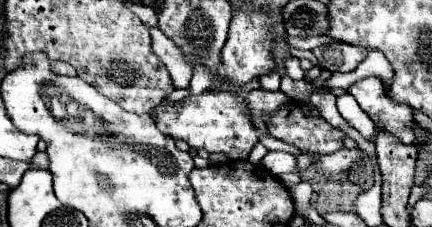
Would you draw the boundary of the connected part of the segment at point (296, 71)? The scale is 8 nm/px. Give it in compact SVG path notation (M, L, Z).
M289 57L285 60L284 68L286 74L293 80L302 80L305 77L305 73L300 67L300 61L296 57Z

